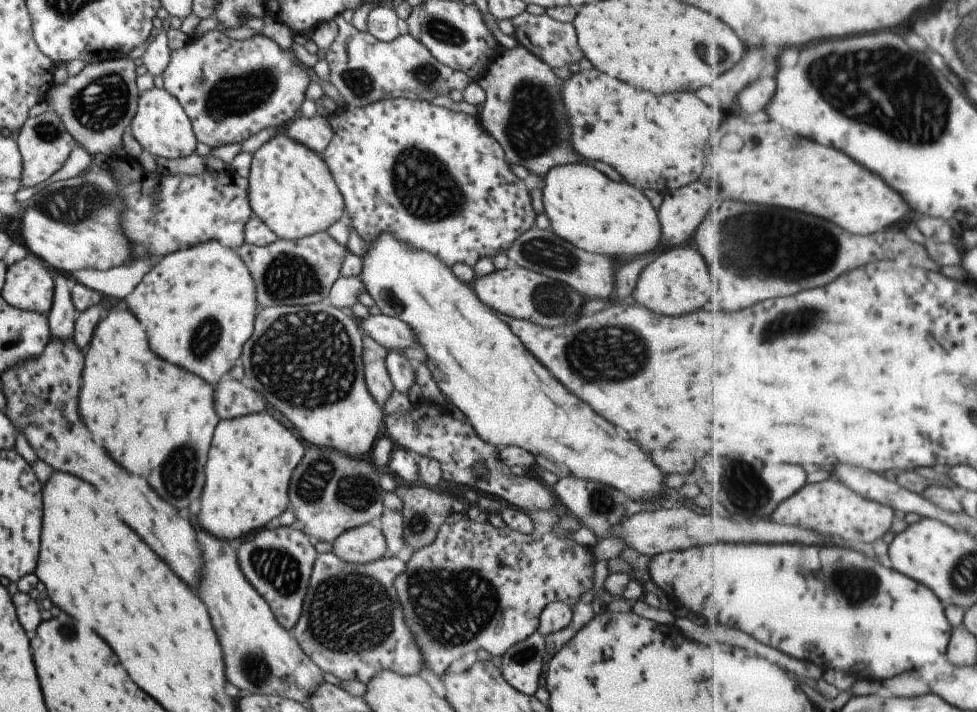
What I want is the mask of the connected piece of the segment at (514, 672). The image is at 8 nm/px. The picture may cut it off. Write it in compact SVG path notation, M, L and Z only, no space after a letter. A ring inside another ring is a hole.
M537 631L516 642L501 655L500 673L519 692L533 695L545 656L544 637Z

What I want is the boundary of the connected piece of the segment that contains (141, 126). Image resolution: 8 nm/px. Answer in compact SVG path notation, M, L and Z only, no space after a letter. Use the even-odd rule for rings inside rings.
M153 87L139 95L130 129L131 136L139 143L142 150L147 150L153 157L177 159L186 158L194 153L196 140L189 118L183 112L177 98L163 88Z

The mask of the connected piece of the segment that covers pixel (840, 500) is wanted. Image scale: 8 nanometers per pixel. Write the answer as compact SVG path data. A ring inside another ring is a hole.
M827 479L818 483L807 483L791 498L778 504L769 518L784 525L810 528L821 534L831 534L842 541L847 540L851 544L859 544L883 538L896 520L893 510L893 507L857 494L835 479Z

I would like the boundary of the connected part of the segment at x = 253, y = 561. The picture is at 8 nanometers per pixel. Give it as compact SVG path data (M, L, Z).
M281 525L273 530L259 529L251 540L240 542L236 550L236 559L243 576L265 599L276 621L286 631L298 621L316 555L313 541L305 532Z

